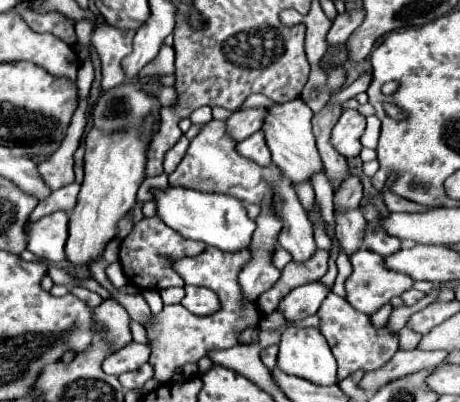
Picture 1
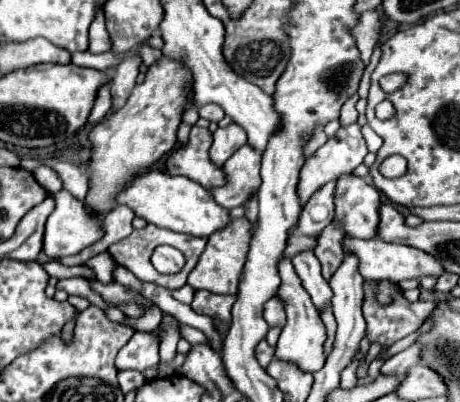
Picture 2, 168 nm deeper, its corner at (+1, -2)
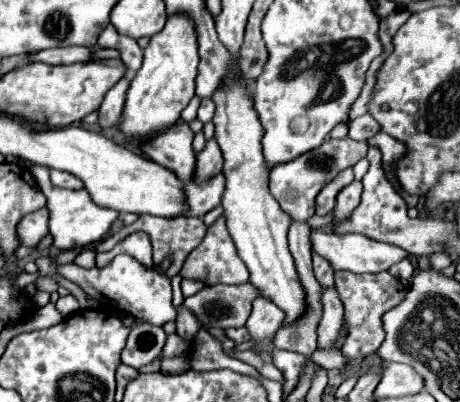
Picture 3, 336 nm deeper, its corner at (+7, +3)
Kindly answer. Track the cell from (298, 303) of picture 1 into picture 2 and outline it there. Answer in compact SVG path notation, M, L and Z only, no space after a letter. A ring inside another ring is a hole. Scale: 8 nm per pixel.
M272 297L264 303L264 319L270 327L284 327L286 325L286 313L282 311L280 299Z

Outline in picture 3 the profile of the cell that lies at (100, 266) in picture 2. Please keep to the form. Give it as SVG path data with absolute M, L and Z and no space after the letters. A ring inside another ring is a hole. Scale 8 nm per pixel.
M86 248L86 250L82 250L82 252L76 256L74 264L76 264L76 266L82 266L82 268L92 268L92 266L96 266L94 258L96 258L96 250L94 250L94 248Z

